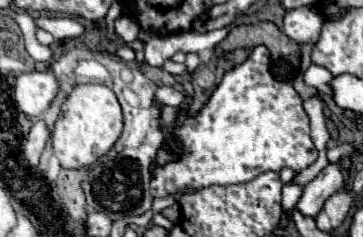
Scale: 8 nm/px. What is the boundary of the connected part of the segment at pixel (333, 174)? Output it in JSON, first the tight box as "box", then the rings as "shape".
{"box":[296,163,344,217],"shape":[[[328,163],[318,173],[318,177],[304,187],[304,193],[302,193],[296,207],[308,217],[316,217],[318,211],[322,209],[324,201],[330,195],[334,195],[336,191],[340,191],[342,185],[344,185],[344,177],[342,177],[340,163]]]}

